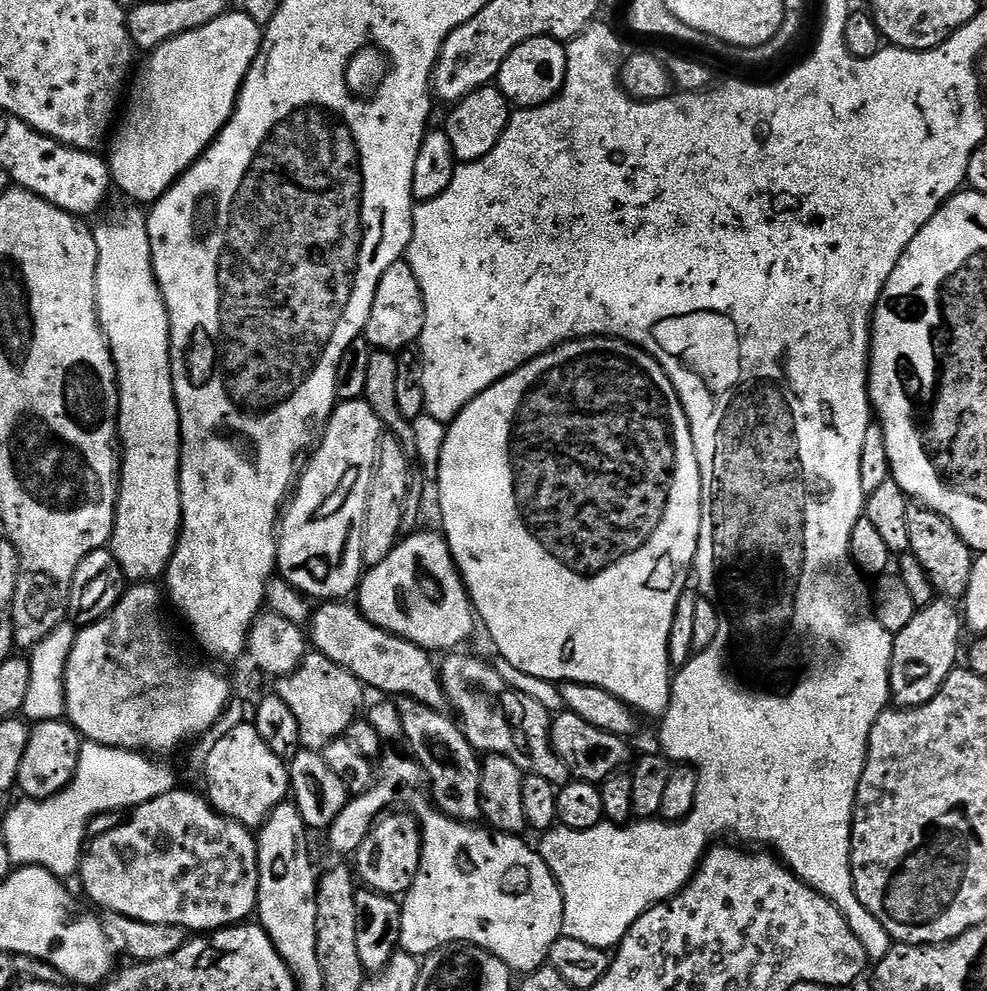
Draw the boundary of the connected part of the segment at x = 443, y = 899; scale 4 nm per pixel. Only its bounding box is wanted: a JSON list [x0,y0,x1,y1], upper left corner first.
[400,810,564,974]

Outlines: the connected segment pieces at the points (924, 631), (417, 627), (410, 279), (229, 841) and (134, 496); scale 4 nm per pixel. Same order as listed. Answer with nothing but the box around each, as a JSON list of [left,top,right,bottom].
[[890,598,962,708],[358,532,474,650],[363,259,424,354],[78,790,256,934],[95,212,180,582]]

